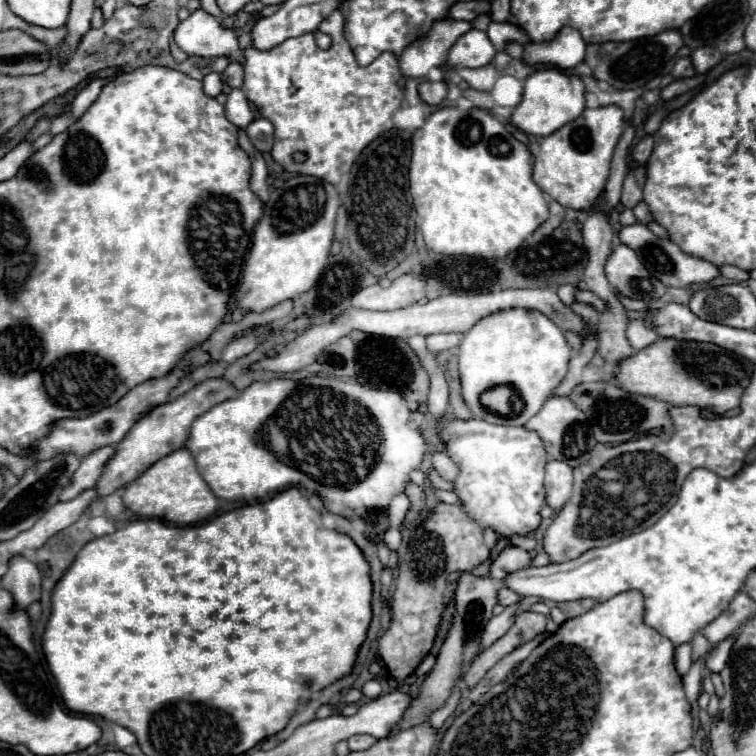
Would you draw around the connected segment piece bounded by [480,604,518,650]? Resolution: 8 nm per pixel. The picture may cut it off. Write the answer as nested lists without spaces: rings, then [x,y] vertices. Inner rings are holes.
[[[514,604],[514,606],[506,606],[502,614],[498,614],[498,616],[492,616],[492,618],[490,618],[488,626],[484,628],[482,640],[480,640],[480,646],[482,646],[480,650],[488,648],[494,640],[498,640],[500,636],[504,636],[504,634],[510,630],[510,626],[514,624],[516,610],[518,610],[518,604]]]

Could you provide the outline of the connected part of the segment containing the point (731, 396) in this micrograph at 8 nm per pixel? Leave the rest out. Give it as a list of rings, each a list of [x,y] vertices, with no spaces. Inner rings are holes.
[[[658,338],[654,344],[618,362],[616,384],[628,394],[648,396],[674,406],[698,406],[724,414],[740,404],[740,396],[752,376],[752,362],[718,348],[716,344]]]

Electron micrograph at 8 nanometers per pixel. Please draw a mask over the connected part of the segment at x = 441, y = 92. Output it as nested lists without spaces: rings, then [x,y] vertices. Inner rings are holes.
[[[420,82],[418,84],[420,98],[430,106],[438,106],[446,98],[446,92],[448,92],[448,86],[444,82]]]

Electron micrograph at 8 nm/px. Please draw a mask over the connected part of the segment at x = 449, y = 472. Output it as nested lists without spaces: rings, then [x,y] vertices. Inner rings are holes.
[[[430,454],[430,462],[434,464],[436,472],[446,478],[446,480],[454,480],[458,476],[458,466],[446,456],[446,454]]]

